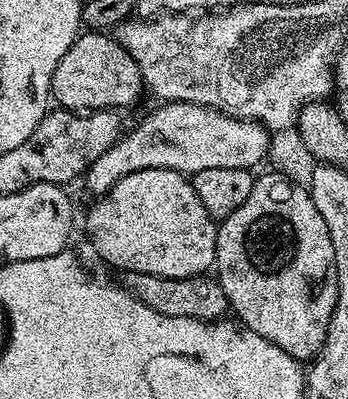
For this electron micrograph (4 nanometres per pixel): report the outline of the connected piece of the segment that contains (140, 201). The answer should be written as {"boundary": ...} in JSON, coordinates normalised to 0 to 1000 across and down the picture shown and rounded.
{"boundary":[[[486,424],[385,429],[261,509],[253,594],[279,639],[342,679],[534,699],[583,694],[618,667],[626,564],[580,519],[580,499],[557,489],[532,436]]]}

